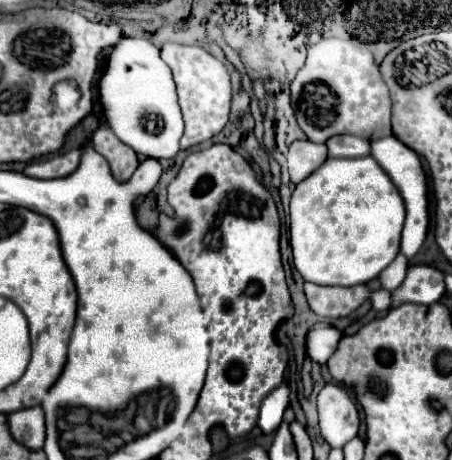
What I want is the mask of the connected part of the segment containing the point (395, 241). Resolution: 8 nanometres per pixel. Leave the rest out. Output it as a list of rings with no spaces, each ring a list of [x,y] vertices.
[[[371,156],[355,160],[327,158],[311,176],[299,182],[291,196],[289,242],[293,248],[293,264],[305,280],[309,308],[319,316],[343,318],[371,296],[363,284],[379,276],[385,290],[377,290],[377,310],[387,310],[391,302],[389,292],[403,282],[409,264],[399,252],[403,220],[403,198]]]

